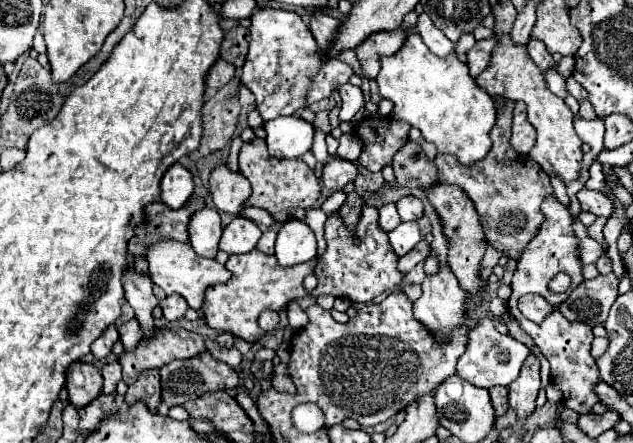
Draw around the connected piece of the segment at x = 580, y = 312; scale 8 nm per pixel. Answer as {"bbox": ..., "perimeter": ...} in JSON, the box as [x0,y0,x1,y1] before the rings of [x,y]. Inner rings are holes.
{"bbox":[559,274,617,326],"perimeter":[[[599,274],[593,280],[581,282],[571,296],[559,306],[565,318],[573,322],[583,322],[587,326],[597,326],[607,320],[607,312],[617,298],[617,276]]]}

